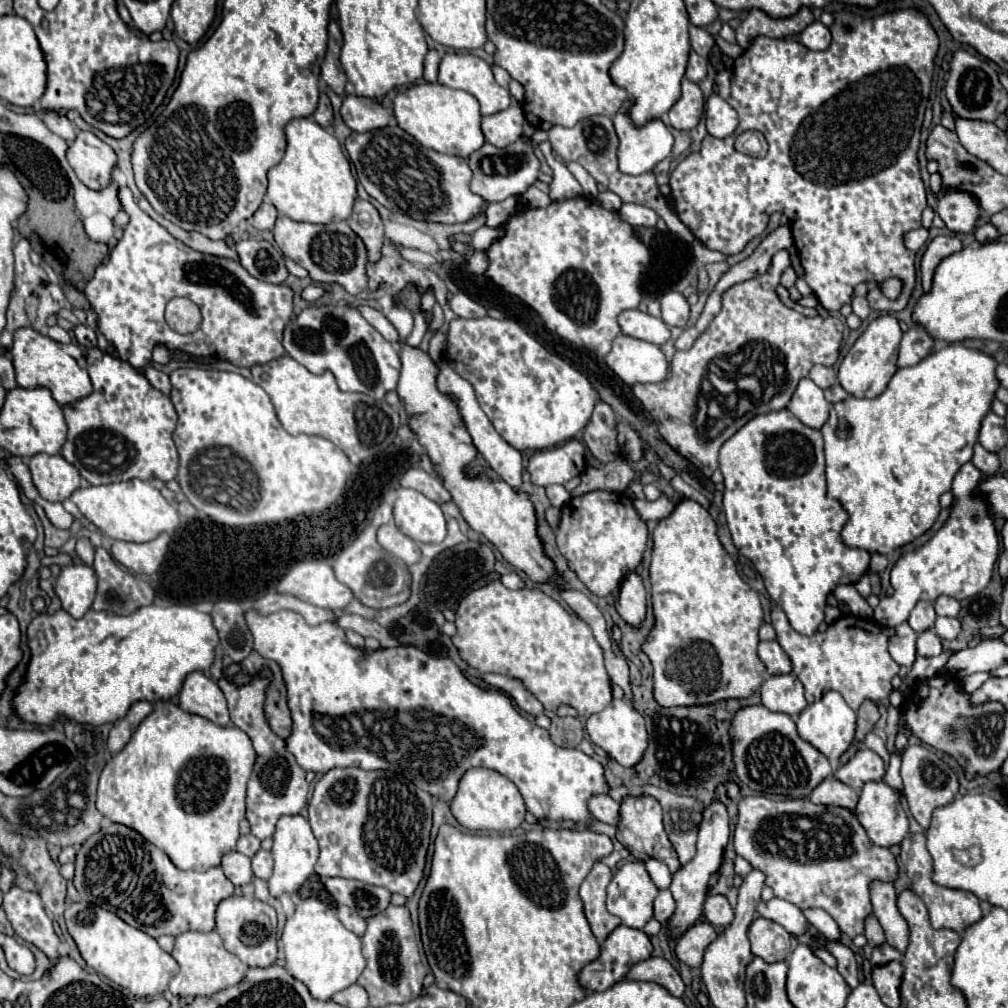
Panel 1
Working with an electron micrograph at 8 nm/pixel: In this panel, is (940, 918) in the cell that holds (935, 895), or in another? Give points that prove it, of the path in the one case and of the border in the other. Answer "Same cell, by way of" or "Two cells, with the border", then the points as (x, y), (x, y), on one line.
Same cell, by way of (935, 907)

